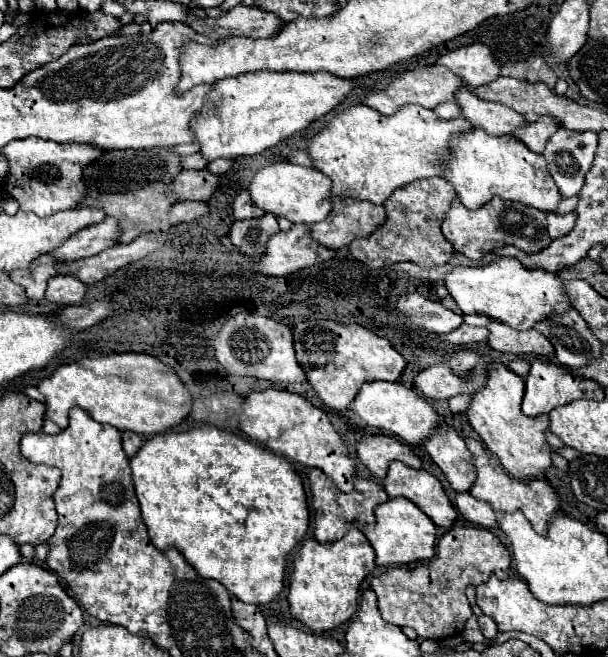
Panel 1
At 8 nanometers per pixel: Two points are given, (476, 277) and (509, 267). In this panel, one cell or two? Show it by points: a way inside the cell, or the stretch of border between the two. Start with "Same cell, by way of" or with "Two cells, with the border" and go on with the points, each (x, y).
Same cell, by way of (484, 277)

